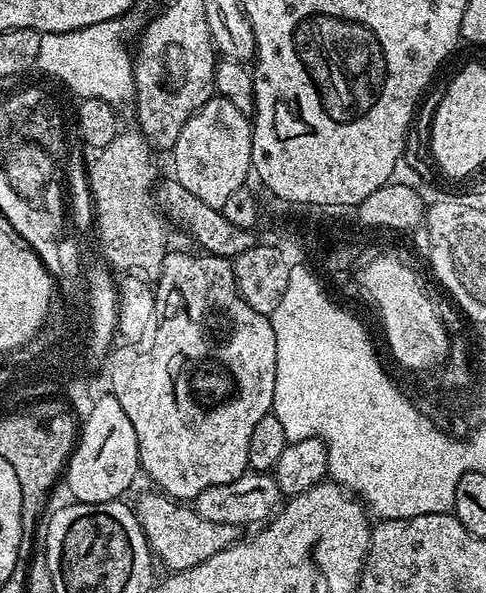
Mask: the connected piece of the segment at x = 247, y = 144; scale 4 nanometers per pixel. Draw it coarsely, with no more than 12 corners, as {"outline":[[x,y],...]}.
{"outline":[[225,97],[170,151],[174,180],[223,210],[249,180],[252,123]]}

